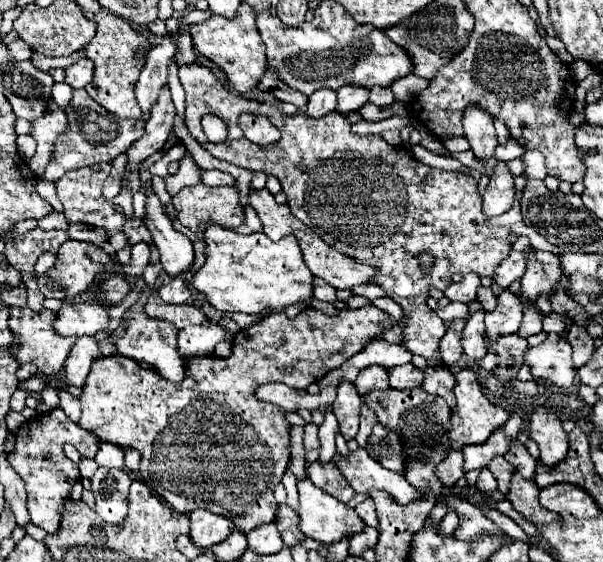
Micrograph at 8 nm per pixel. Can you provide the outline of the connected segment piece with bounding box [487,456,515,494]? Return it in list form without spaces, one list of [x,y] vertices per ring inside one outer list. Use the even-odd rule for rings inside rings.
[[[495,456],[487,468],[491,470],[491,474],[495,476],[497,484],[499,484],[499,490],[505,494],[509,490],[509,478],[511,478],[511,470],[515,470],[503,456]]]

